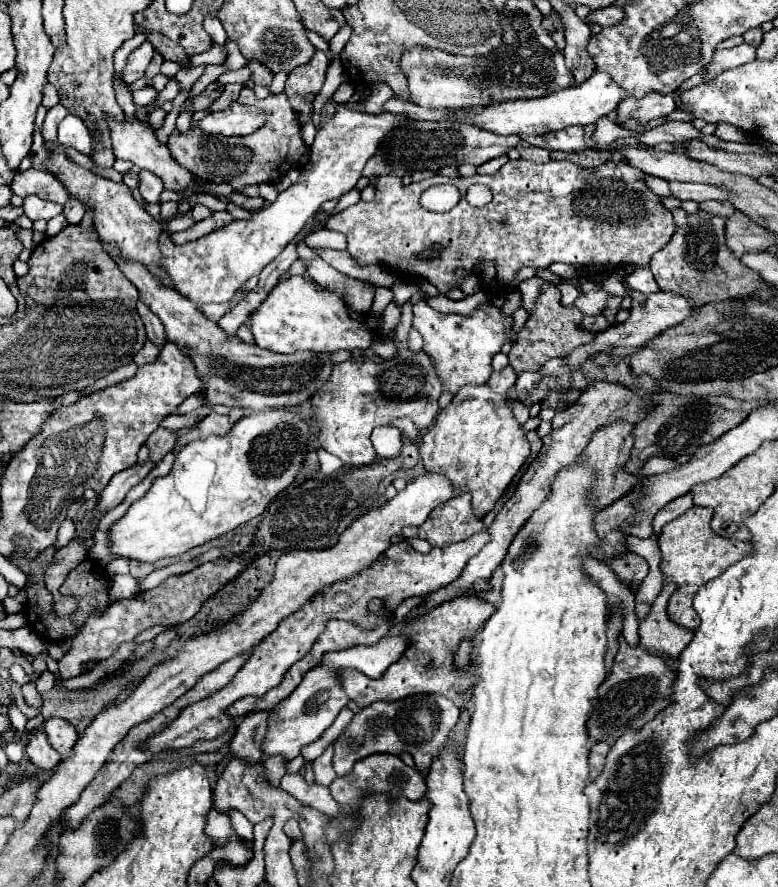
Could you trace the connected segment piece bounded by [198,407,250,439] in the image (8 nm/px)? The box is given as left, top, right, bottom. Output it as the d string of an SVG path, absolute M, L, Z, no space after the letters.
M232 407L230 409L230 415L216 415L216 413L212 413L212 415L208 415L206 419L202 419L200 423L198 423L198 431L200 431L200 439L204 437L208 437L208 435L226 435L230 429L232 429L232 425L236 423L236 421L240 421L242 417L246 417L246 415L250 415L250 411L248 409L238 409L238 407Z

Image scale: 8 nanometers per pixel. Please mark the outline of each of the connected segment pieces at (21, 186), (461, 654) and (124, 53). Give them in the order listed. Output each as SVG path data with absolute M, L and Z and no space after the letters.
M30 167L28 171L18 171L14 175L14 181L10 183L12 193L16 193L18 197L26 199L30 195L38 195L40 199L46 201L54 201L64 205L68 199L68 193L64 189L64 185L60 185L58 179L54 179L50 173L44 173L40 169Z
M466 639L460 645L460 649L456 653L456 665L458 665L458 669L464 669L466 665L470 665L470 661L472 661L472 649L474 649L474 643L470 639Z
M138 31L132 39L128 39L128 41L116 51L114 65L116 65L116 77L118 77L118 79L122 79L122 75L124 75L124 67L126 67L128 55L130 55L140 43L144 43L144 39L146 39L146 33L144 33L144 31Z

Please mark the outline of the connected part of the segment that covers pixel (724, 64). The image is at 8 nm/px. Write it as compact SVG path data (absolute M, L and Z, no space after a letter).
M747 43L731 49L722 49L720 55L712 57L712 61L706 69L706 75L704 75L704 83L710 83L710 79L714 79L718 73L722 73L726 69L734 69L734 67L752 62L755 58L756 48L750 47Z

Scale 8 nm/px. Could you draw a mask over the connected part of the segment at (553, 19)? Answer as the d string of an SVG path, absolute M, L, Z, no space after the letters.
M552 11L550 13L550 17L544 17L542 19L542 27L552 35L552 33L556 33L558 29L562 29L562 19L560 19L560 13L558 11Z

